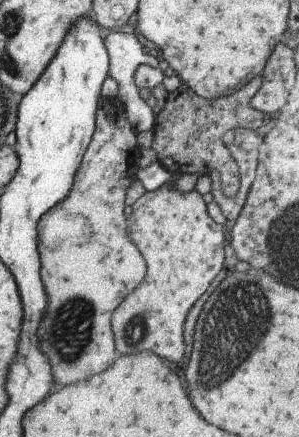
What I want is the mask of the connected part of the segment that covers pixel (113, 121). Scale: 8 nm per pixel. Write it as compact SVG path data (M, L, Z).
M116 96L102 100L97 119L97 129L74 188L61 202L62 205L58 205L58 209L54 207L54 213L46 213L46 217L42 217L42 279L46 281L46 289L50 289L50 313L46 313L42 329L38 329L38 337L42 341L42 349L46 354L50 353L50 363L54 365L58 385L64 387L104 373L114 365L118 349L114 341L112 315L122 301L126 301L126 297L142 285L148 273L146 259L128 235L128 219L124 215L128 189L136 179L136 173L139 173L136 153L130 153L140 151L138 133Z

